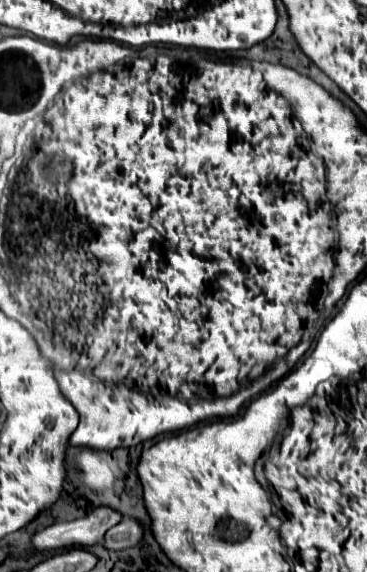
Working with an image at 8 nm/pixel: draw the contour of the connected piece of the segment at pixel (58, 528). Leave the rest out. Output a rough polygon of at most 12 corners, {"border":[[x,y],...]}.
{"border":[[107,505],[55,523],[33,539],[37,549],[95,545],[123,515]]}

